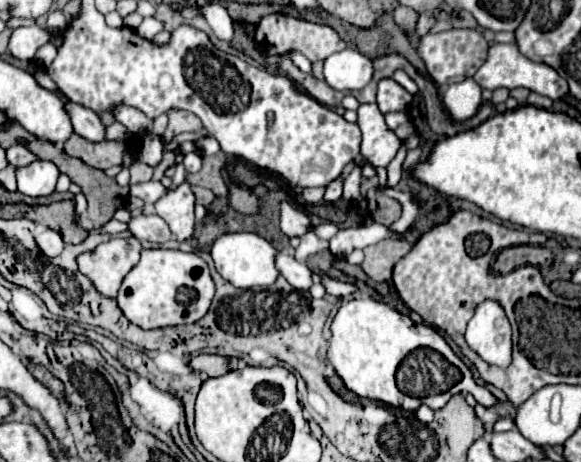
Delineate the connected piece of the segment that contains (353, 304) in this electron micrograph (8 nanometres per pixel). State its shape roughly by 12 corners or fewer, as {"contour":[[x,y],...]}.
{"contour":[[372,297],[344,301],[328,359],[360,397],[414,411],[394,381],[418,347],[462,374],[442,395],[498,399],[428,325]]}

